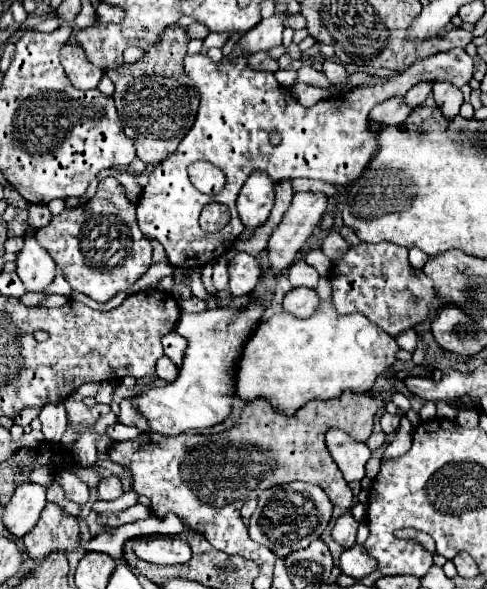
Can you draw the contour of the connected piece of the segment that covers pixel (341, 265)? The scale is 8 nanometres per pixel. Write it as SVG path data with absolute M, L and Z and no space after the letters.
M361 241L359 245L351 247L343 259L333 263L329 279L333 285L333 307L337 313L363 313L389 335L397 335L407 327L415 327L429 315L431 307L445 305L443 299L435 295L431 279L425 277L423 271L411 269L407 261L407 249L401 249L389 241Z

